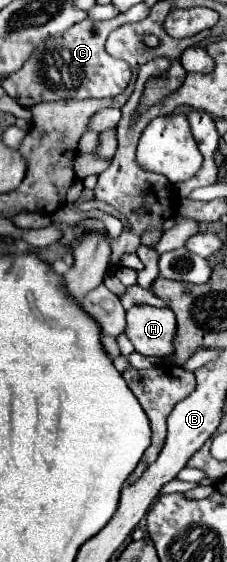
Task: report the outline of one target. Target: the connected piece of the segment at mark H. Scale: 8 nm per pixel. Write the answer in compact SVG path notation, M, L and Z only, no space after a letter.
M132 307L126 313L126 337L134 343L136 351L150 357L172 355L176 319L170 309Z

